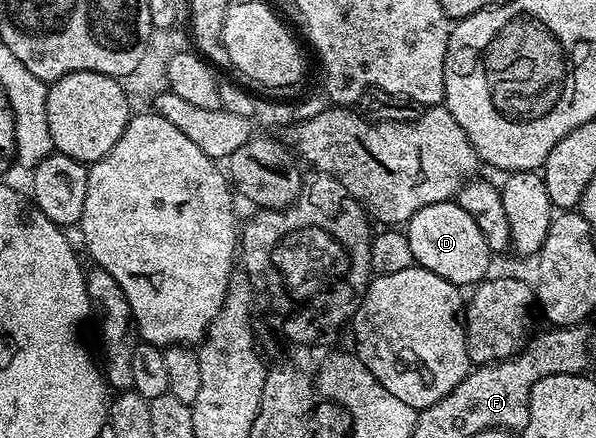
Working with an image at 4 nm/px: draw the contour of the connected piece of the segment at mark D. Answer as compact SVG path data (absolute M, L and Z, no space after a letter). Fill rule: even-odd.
M454 200L421 207L421 211L406 221L405 232L418 268L433 271L433 275L441 275L441 279L460 287L478 286L488 276L487 268L491 265L493 252L481 235L481 227L473 223L473 215Z

